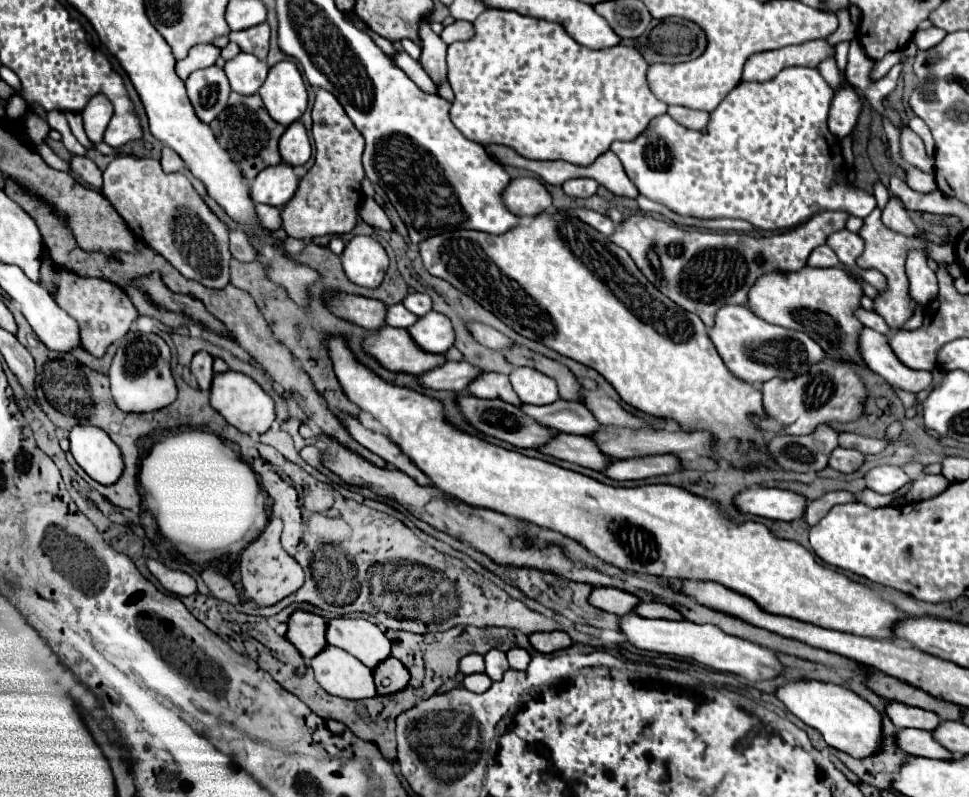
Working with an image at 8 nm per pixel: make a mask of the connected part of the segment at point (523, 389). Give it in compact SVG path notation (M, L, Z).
M514 368L514 372L510 374L510 382L524 404L544 406L560 398L556 382L532 368Z

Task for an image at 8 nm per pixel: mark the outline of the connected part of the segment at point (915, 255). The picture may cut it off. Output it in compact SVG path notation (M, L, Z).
M914 250L908 254L906 274L910 280L910 296L918 304L924 306L936 298L938 282L936 282L936 274L928 266L924 250Z

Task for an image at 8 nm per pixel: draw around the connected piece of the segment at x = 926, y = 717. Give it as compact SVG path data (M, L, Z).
M890 702L886 712L896 728L920 728L926 732L934 732L940 726L940 716L934 712L926 712L914 706L904 706L900 702Z

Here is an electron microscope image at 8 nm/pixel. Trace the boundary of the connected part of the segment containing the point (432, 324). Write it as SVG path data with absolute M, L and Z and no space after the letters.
M434 310L418 318L418 322L408 328L408 334L420 350L430 354L444 354L452 346L454 338L454 330L448 318L444 318L444 314L436 314Z

